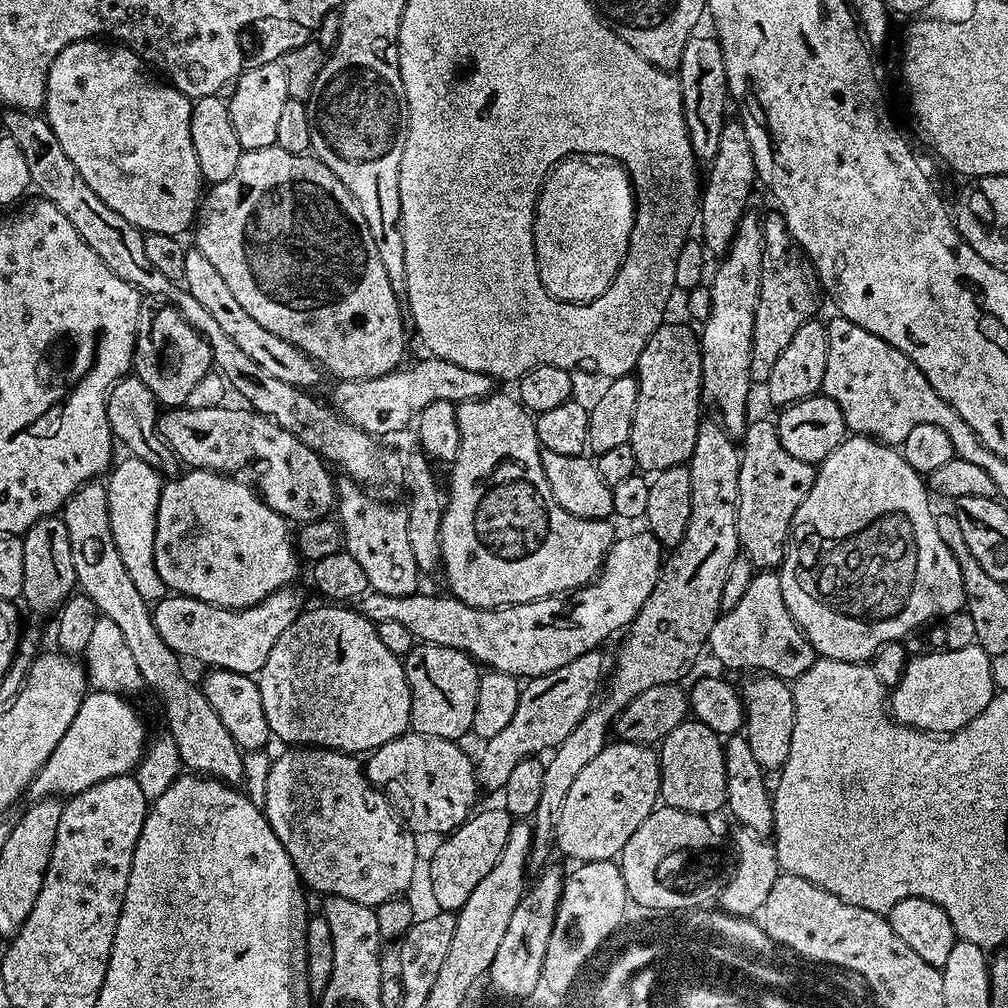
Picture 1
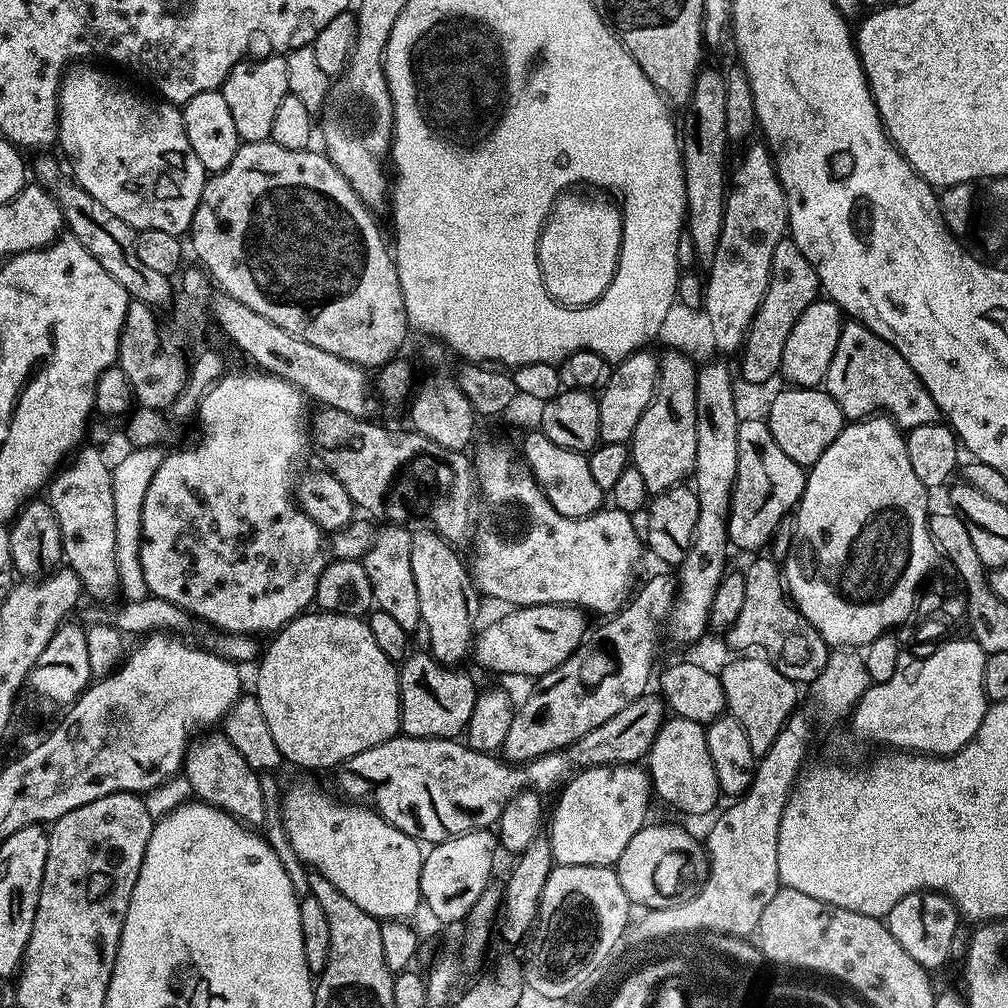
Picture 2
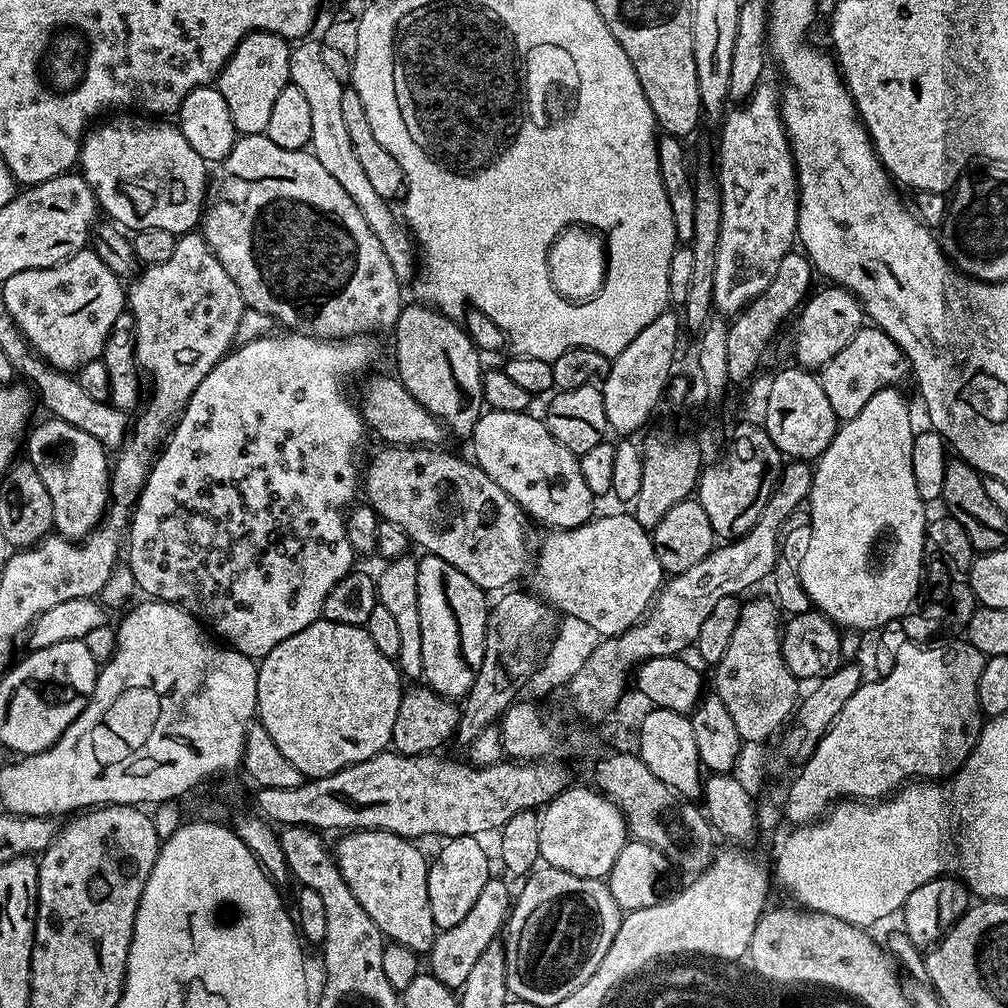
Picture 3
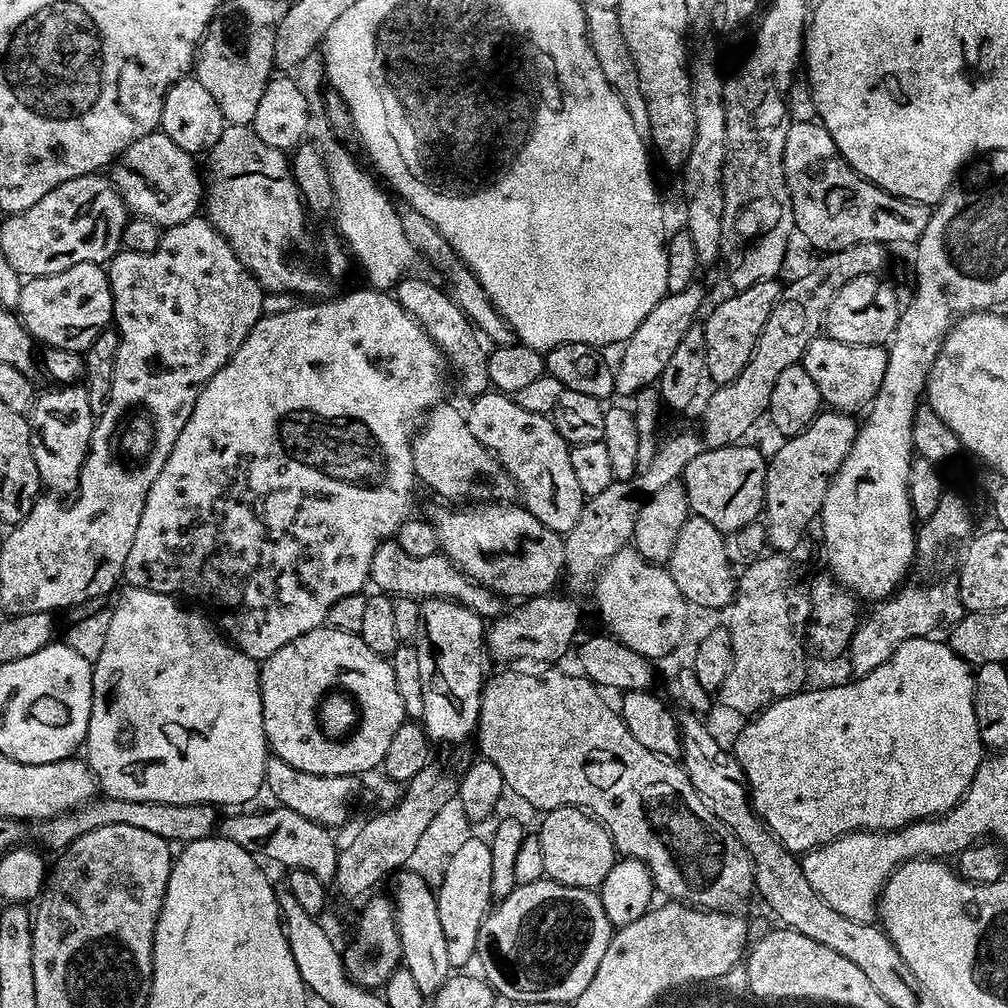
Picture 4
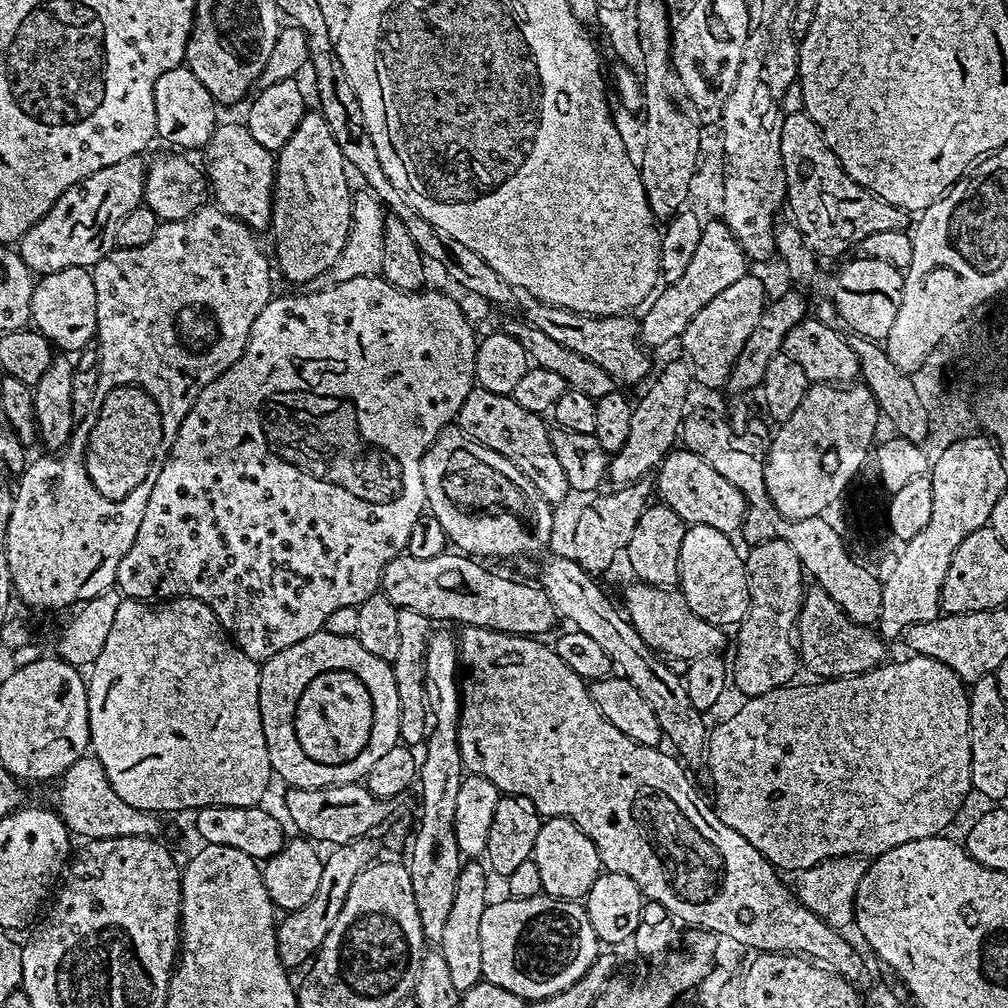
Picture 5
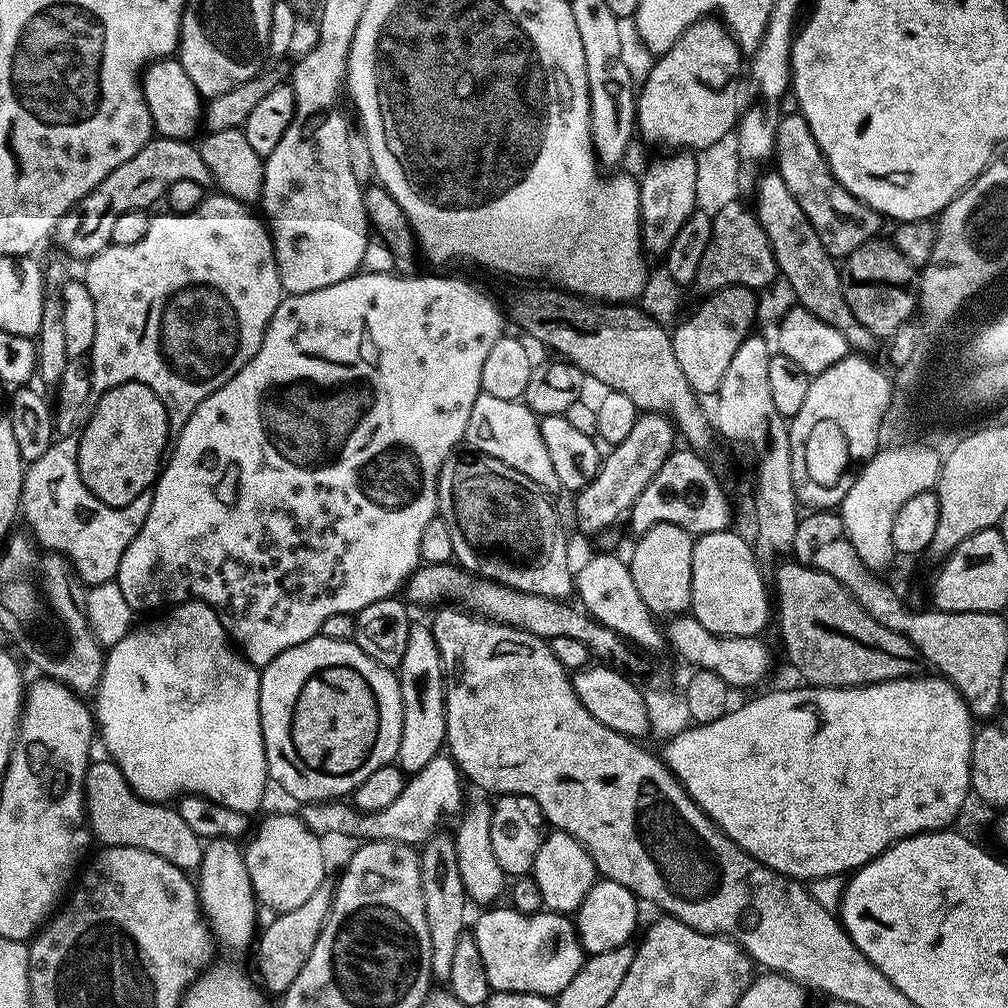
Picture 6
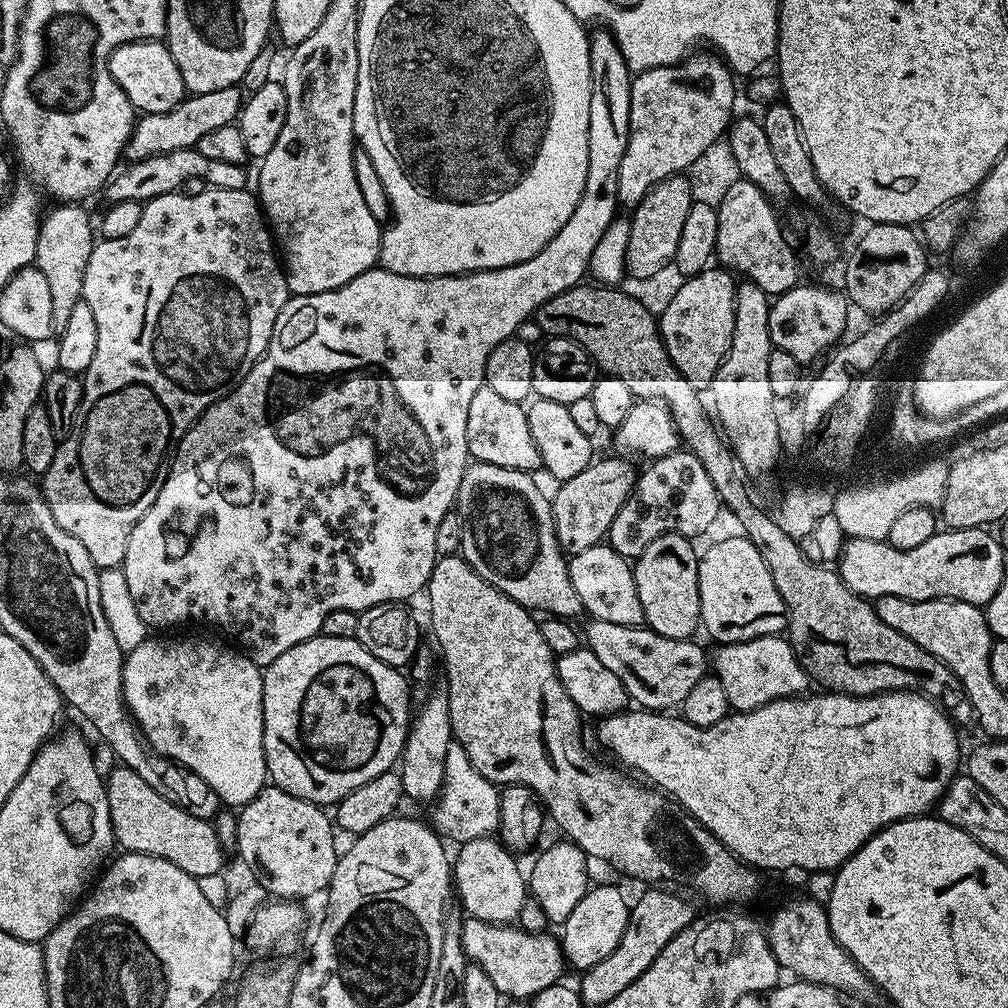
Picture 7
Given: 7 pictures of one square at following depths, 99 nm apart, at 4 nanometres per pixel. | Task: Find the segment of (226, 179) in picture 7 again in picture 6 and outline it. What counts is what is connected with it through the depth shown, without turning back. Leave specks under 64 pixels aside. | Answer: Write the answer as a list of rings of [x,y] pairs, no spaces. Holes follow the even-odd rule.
[[[165,136],[153,138],[148,141],[146,146],[142,146],[142,150],[138,150],[138,154],[134,154],[134,158],[130,158],[130,162],[122,162],[122,166],[118,166],[118,170],[114,170],[106,178],[102,178],[102,182],[98,182],[94,191],[86,194],[86,198],[82,198],[61,218],[54,233],[54,240],[57,240],[70,255],[77,256],[80,262],[86,262],[112,243],[110,229],[120,215],[126,214],[126,210],[151,209],[151,204],[156,204],[159,200],[161,203],[167,197],[168,187],[174,182],[198,182],[208,186],[213,183],[213,180],[210,166],[206,166],[206,162],[202,162],[202,154],[195,143]]]

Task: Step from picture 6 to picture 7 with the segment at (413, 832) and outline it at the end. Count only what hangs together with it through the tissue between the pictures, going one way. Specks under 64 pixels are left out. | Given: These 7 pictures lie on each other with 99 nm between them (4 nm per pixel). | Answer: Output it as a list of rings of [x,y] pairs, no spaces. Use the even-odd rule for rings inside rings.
[[[455,742],[449,744],[446,750],[444,785],[439,790],[438,799],[435,801],[434,807],[436,809],[432,812],[432,820],[430,819],[431,827],[445,841],[451,842],[451,840],[456,840],[455,843],[457,845],[470,842],[474,838],[492,836],[500,826],[500,792],[498,791],[497,785],[487,780],[482,774],[478,774],[478,770],[470,762],[466,750],[462,750],[462,746]]]

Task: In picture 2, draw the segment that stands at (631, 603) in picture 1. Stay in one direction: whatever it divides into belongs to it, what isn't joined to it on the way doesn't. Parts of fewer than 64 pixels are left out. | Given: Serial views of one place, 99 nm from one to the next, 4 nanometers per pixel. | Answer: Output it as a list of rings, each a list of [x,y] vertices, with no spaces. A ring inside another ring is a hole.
[[[535,604],[505,611],[501,620],[479,629],[474,640],[474,660],[500,676],[526,674],[535,678],[554,670],[580,647],[589,631],[585,613],[568,604]],[[588,628],[588,629],[587,629]],[[584,631],[586,631],[584,633]]]

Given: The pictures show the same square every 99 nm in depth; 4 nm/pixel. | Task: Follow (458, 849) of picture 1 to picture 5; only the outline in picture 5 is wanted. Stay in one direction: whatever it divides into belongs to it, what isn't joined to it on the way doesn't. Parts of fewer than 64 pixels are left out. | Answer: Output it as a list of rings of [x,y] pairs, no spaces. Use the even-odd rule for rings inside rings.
[[[468,862],[461,867],[458,890],[454,890],[454,903],[438,945],[442,958],[446,958],[446,967],[450,970],[451,980],[454,981],[454,990],[458,990],[462,994],[484,980],[480,927],[482,926],[482,914],[490,903],[487,875],[489,876],[489,873],[486,871],[485,865],[480,862]]]

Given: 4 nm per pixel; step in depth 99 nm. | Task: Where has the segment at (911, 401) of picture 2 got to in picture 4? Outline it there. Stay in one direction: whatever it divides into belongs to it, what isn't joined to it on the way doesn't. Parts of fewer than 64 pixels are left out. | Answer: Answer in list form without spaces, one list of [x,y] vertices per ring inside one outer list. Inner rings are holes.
[[[827,334],[815,336],[806,346],[802,361],[806,374],[818,386],[821,401],[829,409],[849,414],[867,409],[882,386],[888,361],[887,347],[879,344],[847,344],[830,338]]]

